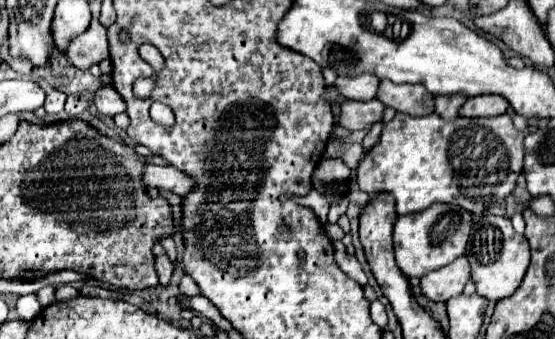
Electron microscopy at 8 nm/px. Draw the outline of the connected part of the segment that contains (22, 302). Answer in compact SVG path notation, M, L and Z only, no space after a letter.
M26 295L26 297L20 297L18 299L18 305L16 305L16 311L18 311L18 317L20 319L34 319L42 309L40 309L40 303L34 295Z

